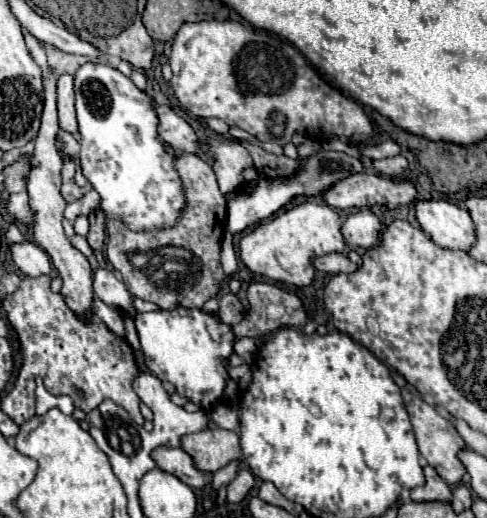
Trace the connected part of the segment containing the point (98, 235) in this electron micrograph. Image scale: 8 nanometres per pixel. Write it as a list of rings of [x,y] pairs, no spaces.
[[[94,210],[88,218],[90,218],[90,232],[88,232],[86,240],[88,240],[92,250],[102,250],[104,248],[104,238],[106,238],[106,232],[104,232],[106,216],[100,210]]]

